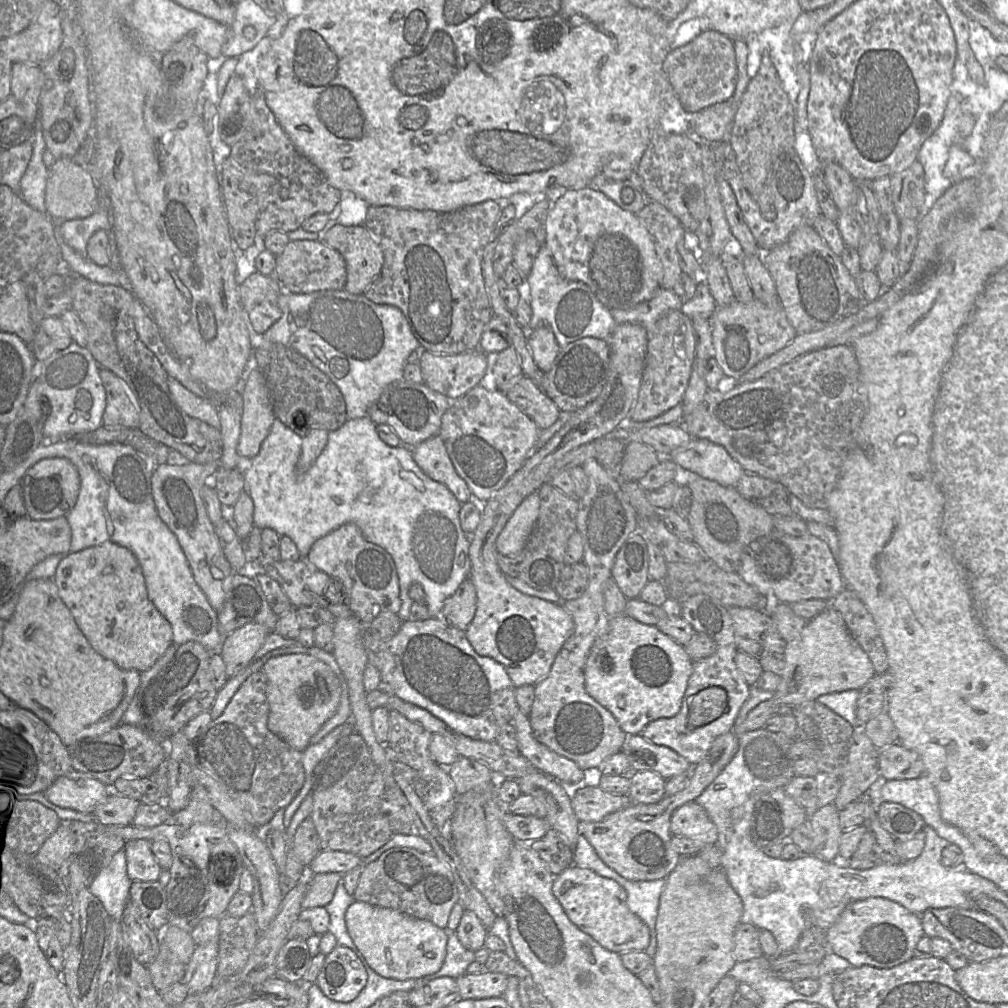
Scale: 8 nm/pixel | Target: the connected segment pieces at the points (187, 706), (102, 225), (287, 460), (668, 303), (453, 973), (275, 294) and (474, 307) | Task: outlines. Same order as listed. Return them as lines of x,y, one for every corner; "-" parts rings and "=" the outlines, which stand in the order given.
196,641
177,646
174,657
145,688
136,691
141,710
150,734
167,746
167,740
194,717
209,711
215,702
218,690
211,682
210,658
212,653
=
99,189
99,207
91,216
54,223
59,224
60,233
67,245
82,256
88,256
87,245
91,236
98,230
110,230
109,199
106,193
=
368,416
348,419
339,429
329,432
322,453
303,476
297,476
301,445
302,438
276,418
259,453
252,459
241,459
245,491
254,504
254,526
261,530
271,528
280,537
290,537
301,558
306,558
319,538
343,524
353,523
367,541
386,550
394,561
400,588
401,606
397,613
400,619
410,619
413,600
408,592
414,583
423,587
430,616
440,616
445,600
469,577
471,569
468,554
470,535
462,530
459,520
462,504
444,484
431,479
420,469
410,447
391,447
384,443
377,433
376,424
=
660,287
653,298
648,301
628,309
616,309
610,312
616,325
622,323
641,325
650,338
658,320
670,310
681,310
682,305
682,301
673,289
=
448,931
448,940
446,947
446,956
440,970
434,974
418,978
412,978
418,981
418,985
424,985
428,981
439,977
458,978
466,973
467,967
474,962
474,952
466,949
455,932
=
252,272
238,285
239,298
252,332
263,335
282,315
278,298
284,290
274,275
=
494,200
469,205
451,212
432,210
402,209
393,206
370,206
363,225
369,230
380,245
384,254
384,263
378,276
366,288
363,295
376,304
392,305
399,308
405,316
410,330
420,345
428,352
439,355
457,355
479,347
482,333
493,316
491,302
484,284
482,257
492,232
500,218
500,206

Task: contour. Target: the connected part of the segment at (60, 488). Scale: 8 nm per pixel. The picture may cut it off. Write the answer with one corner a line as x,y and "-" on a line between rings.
46,458
24,475
20,482
27,517
32,520
52,520
66,517
74,508
79,491
80,477
75,465
66,458

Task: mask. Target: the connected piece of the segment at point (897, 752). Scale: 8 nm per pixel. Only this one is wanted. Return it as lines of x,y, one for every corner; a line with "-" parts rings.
898,742
880,750
878,769
886,780
915,779
925,774
921,756

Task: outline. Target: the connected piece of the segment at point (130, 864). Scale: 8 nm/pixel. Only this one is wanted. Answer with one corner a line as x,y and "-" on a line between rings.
135,839
124,845
127,876
133,881
156,881
162,868
151,849
151,841

